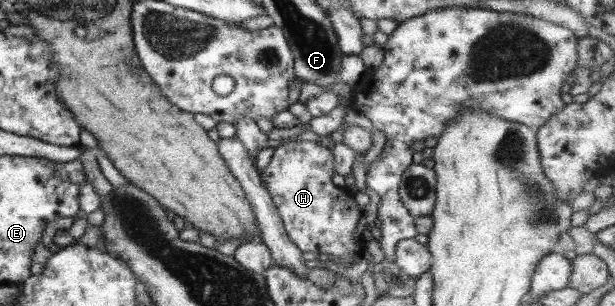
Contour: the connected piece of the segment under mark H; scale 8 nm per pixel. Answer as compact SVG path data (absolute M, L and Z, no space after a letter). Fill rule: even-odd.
M288 141L276 147L268 166L260 170L262 182L265 182L274 205L278 207L289 240L303 253L316 252L322 258L329 257L340 262L340 266L350 268L354 264L354 258L365 250L362 236L358 237L356 234L356 226L364 212L354 202L353 194L347 188L334 185L334 174L334 153L316 141Z

